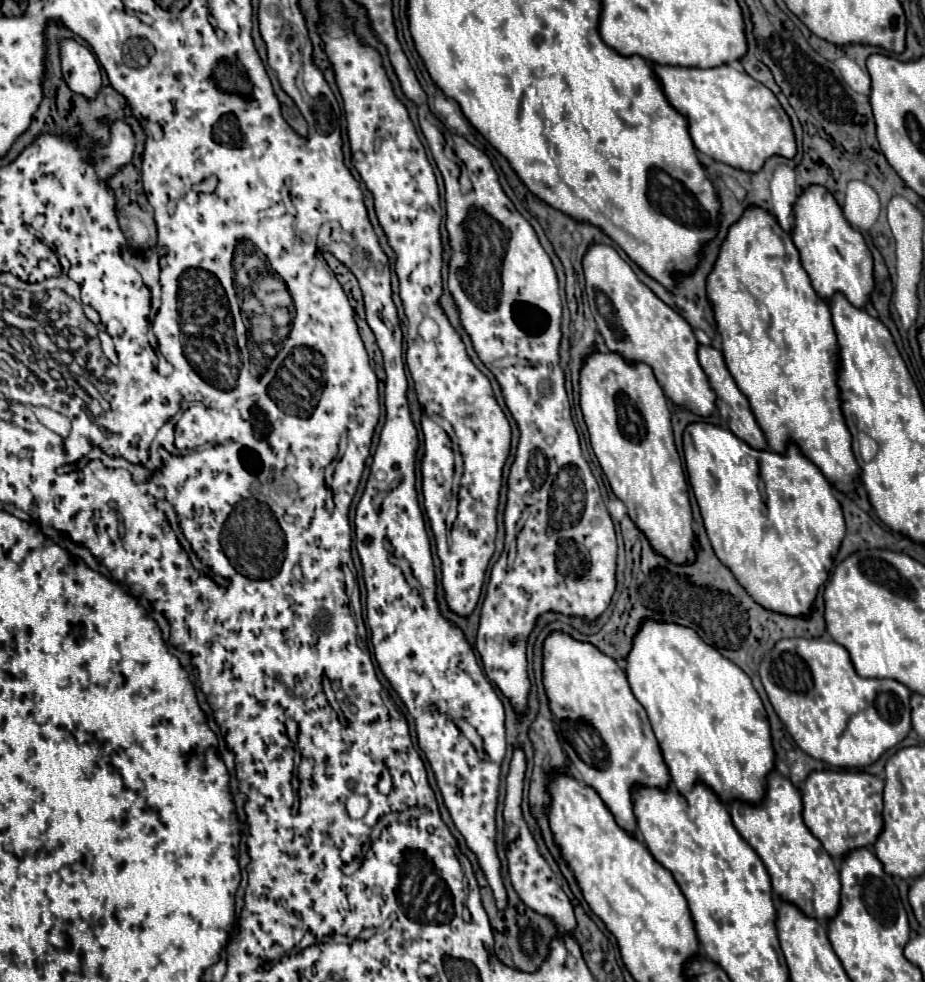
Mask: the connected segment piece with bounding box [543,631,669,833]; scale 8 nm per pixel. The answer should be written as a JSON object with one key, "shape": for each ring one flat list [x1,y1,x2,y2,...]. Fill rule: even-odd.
{"shape":[[553,631,543,641,543,687,563,751,583,781,599,793,615,821,633,833,633,785,667,787,669,771,647,713,631,693,625,671,593,643,581,643,569,633]]}

